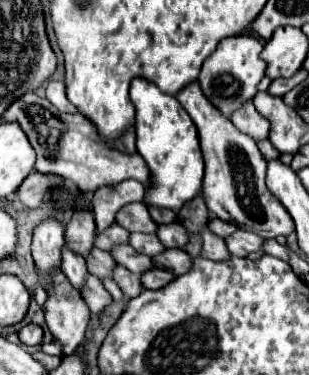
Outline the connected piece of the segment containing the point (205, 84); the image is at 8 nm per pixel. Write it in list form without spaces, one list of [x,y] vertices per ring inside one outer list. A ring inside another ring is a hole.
[[[237,35],[237,37],[227,37],[223,39],[215,53],[209,55],[203,63],[201,75],[199,75],[199,85],[205,93],[205,97],[225,115],[231,117],[237,109],[245,105],[245,101],[251,101],[257,95],[257,85],[265,77],[265,61],[261,59],[263,43],[255,37],[249,35]]]

